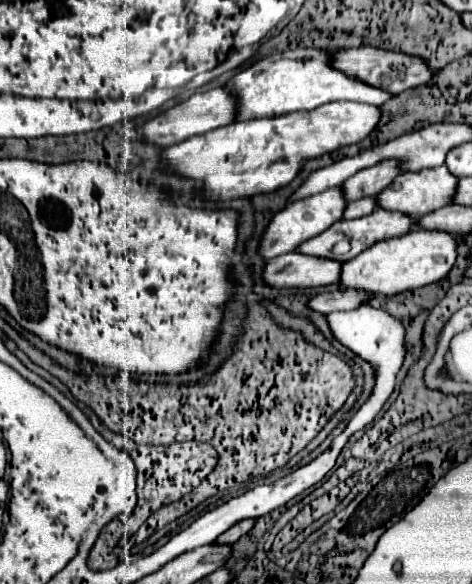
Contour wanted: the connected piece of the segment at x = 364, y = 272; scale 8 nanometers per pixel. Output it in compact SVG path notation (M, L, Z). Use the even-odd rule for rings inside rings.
M412 230L404 236L382 240L356 258L342 264L340 284L352 290L366 290L372 294L400 294L404 290L422 288L442 280L456 262L456 240L446 232Z

